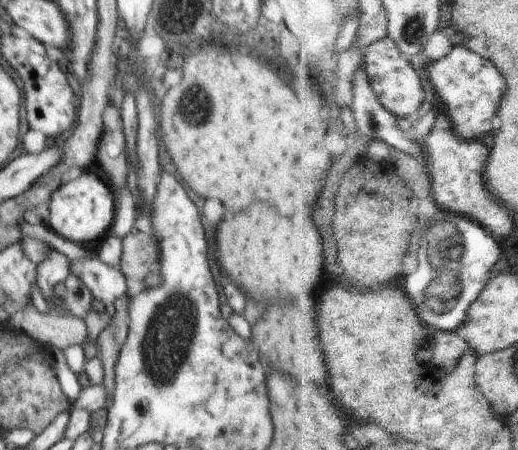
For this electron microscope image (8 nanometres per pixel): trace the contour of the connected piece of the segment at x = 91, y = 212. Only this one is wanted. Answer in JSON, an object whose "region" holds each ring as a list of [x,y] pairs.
{"region":[[[82,173],[81,176],[63,183],[53,191],[49,201],[49,220],[46,226],[64,239],[81,245],[103,239],[109,233],[115,211],[116,200],[107,180],[97,178],[95,174]]]}

